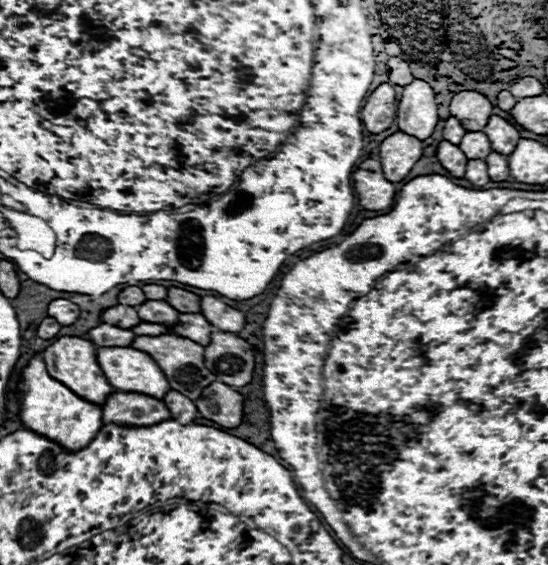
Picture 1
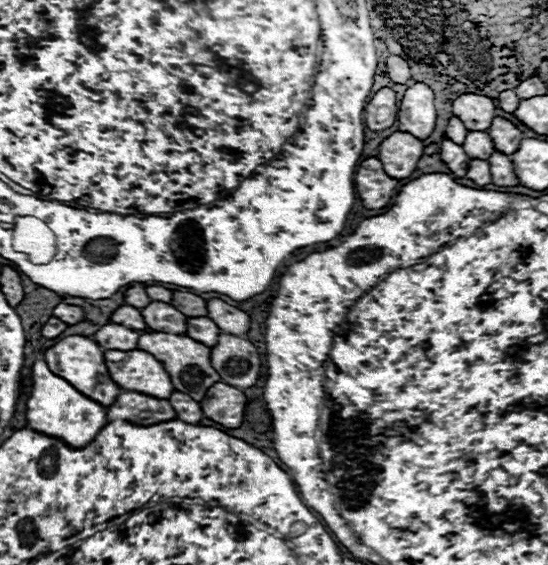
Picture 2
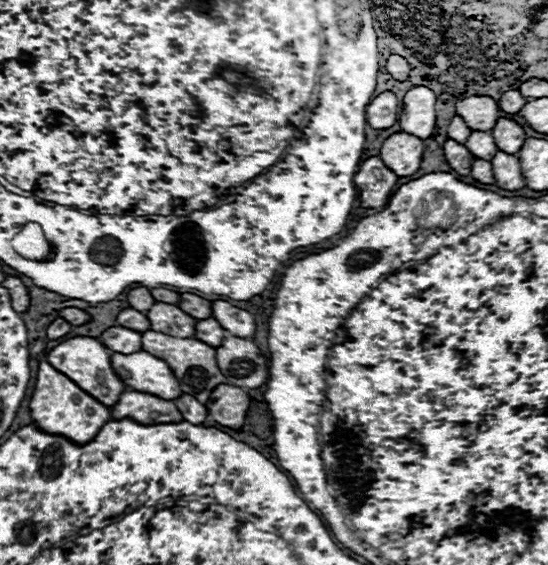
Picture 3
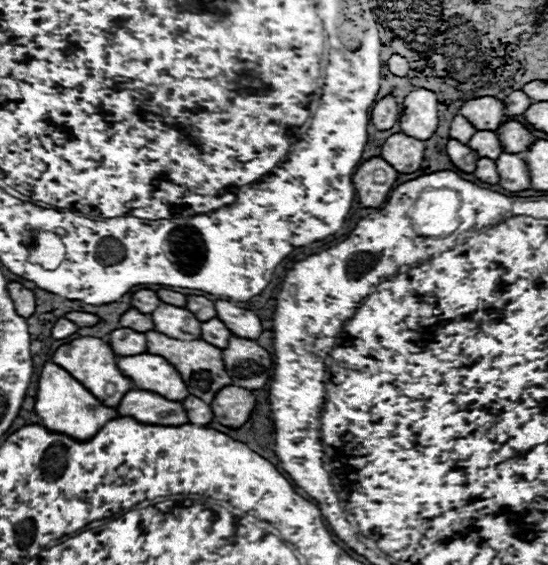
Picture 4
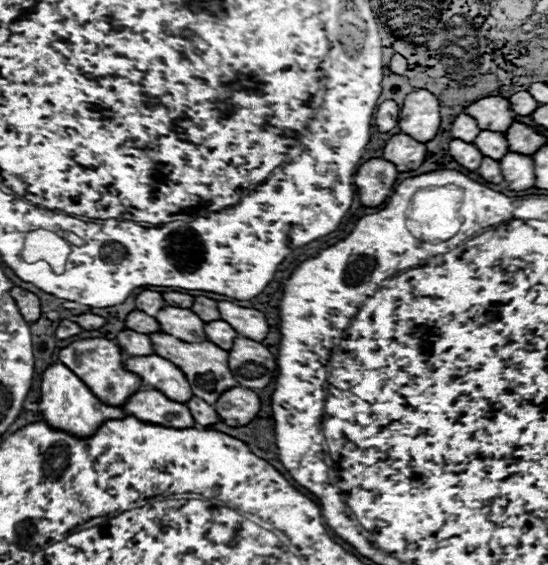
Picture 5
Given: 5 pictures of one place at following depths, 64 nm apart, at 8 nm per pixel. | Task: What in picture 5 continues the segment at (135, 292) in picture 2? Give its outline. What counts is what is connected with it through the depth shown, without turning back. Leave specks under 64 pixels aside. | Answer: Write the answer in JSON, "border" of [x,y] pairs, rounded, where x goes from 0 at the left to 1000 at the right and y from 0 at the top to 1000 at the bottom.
{"border":[[[263,513],[263,517],[252,520],[252,527],[248,527],[248,545],[259,549],[259,552],[266,552],[270,559],[285,559],[299,542],[303,542],[303,531],[296,527],[292,517]]]}

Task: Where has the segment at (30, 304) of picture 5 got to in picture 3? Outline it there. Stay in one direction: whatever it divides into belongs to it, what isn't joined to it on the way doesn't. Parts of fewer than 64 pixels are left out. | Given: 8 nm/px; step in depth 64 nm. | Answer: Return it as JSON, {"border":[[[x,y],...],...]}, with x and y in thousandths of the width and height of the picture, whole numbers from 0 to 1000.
{"border":[[[15,488],[7,496],[7,506],[15,510],[15,520],[22,527],[22,538],[26,538],[26,549],[29,552],[47,552],[55,545],[55,520],[51,520],[51,510],[36,499],[36,492],[26,492],[26,488]]]}

